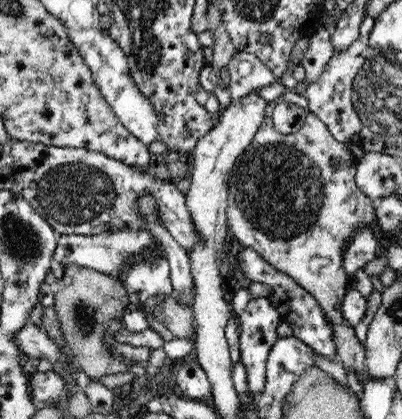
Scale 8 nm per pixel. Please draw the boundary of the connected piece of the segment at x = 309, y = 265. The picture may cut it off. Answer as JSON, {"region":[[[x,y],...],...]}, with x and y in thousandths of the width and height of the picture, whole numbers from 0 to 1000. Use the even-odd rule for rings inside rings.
{"region":[[[711,217],[697,227],[692,239],[672,241],[659,251],[659,272],[637,322],[622,339],[622,346],[595,370],[587,379],[585,394],[570,418],[570,451],[567,451],[567,537],[570,556],[577,556],[582,566],[607,585],[607,589],[624,589],[634,594],[677,637],[684,637],[699,649],[714,652],[721,661],[729,661],[741,678],[746,678],[766,699],[776,702],[776,709],[786,711],[786,718],[801,730],[801,747],[811,749],[821,764],[826,764],[826,783],[831,783],[831,814],[836,816],[836,831],[841,831],[838,852],[851,866],[856,885],[866,890],[881,890],[886,905],[896,914],[905,914],[915,905],[913,876],[908,864],[908,826],[891,816],[886,800],[881,797],[881,780],[871,780],[851,761],[843,745],[843,728],[848,726],[856,697],[868,680],[866,661],[871,659],[856,642],[856,604],[866,594],[866,580],[903,547],[918,542],[920,532],[935,532],[935,516],[930,508],[930,477],[905,465],[905,458],[891,446],[883,434],[883,413],[888,411],[888,394],[893,382],[881,365],[871,363],[868,344],[841,337],[821,315],[818,308],[801,294],[786,272],[764,260],[766,246],[756,232],[756,224],[731,222],[726,217]],[[716,243],[744,251],[764,265],[759,282],[759,296],[741,313],[721,320],[697,320],[687,305],[682,305],[682,291],[677,291],[677,265],[689,246]],[[836,377],[846,387],[843,406],[826,406],[821,396],[821,379]]]}

